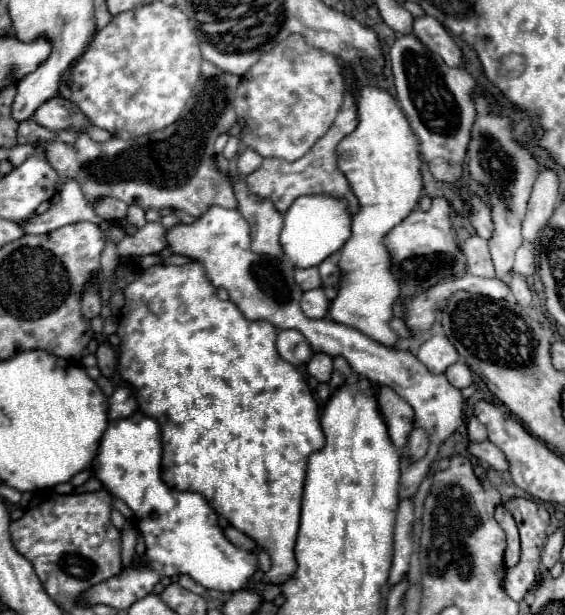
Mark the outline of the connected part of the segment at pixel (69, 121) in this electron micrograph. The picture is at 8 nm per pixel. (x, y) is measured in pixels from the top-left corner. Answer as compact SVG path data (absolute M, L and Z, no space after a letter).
M52 97L44 101L32 115L32 121L50 129L50 131L60 131L60 129L78 129L82 131L84 125L88 123L86 117L80 113L80 109L66 99Z

